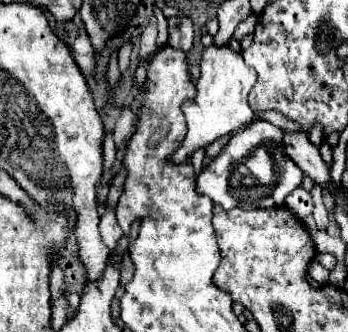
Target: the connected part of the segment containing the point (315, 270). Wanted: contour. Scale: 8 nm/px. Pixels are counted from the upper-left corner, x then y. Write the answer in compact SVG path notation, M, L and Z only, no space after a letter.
M312 261L312 263L310 263L308 273L310 273L310 277L312 277L316 283L320 283L320 285L324 285L324 283L328 281L328 275L330 275L330 271L328 271L326 267L322 267L318 261Z

